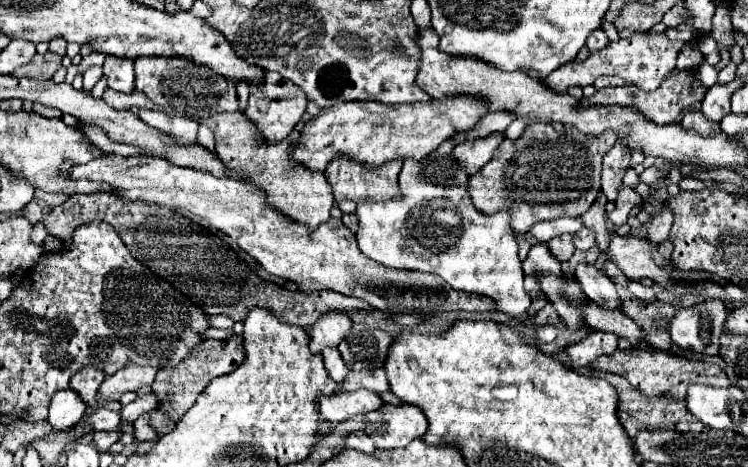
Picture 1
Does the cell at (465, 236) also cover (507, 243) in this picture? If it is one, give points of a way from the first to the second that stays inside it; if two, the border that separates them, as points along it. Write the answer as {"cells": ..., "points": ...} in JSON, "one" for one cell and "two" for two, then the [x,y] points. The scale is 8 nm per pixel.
{"cells":"one","points":[[493,245]]}

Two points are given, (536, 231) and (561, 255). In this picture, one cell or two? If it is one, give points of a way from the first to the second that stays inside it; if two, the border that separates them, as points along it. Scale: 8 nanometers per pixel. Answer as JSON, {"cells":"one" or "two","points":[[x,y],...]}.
{"cells":"two","points":[[548,243],[548,241],[551,241],[552,239],[554,239],[554,237],[559,237],[560,235],[566,233],[574,234]]}

